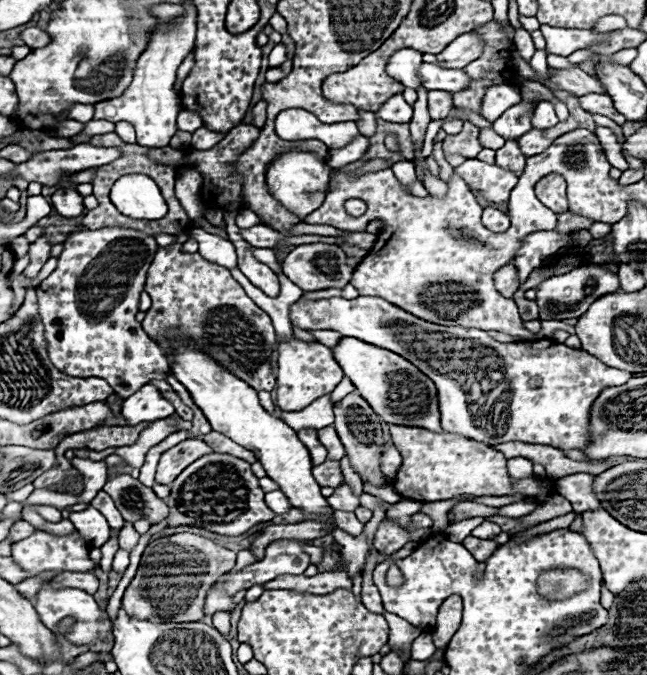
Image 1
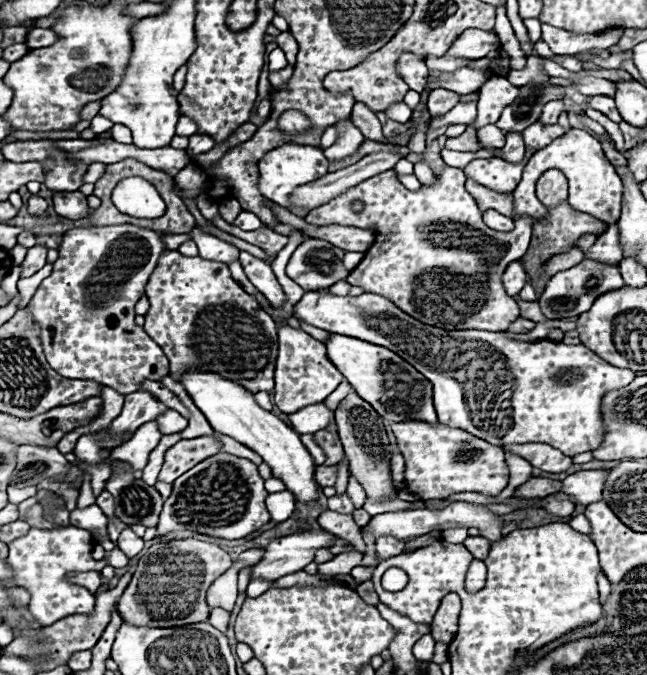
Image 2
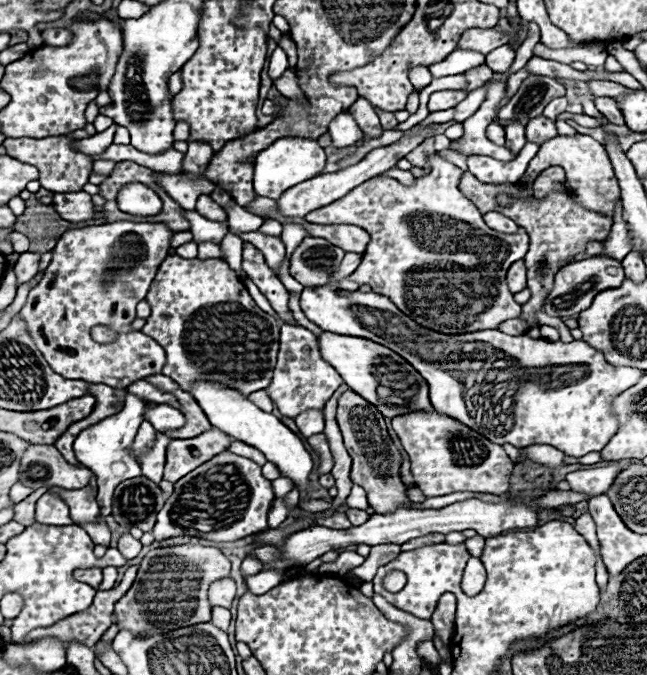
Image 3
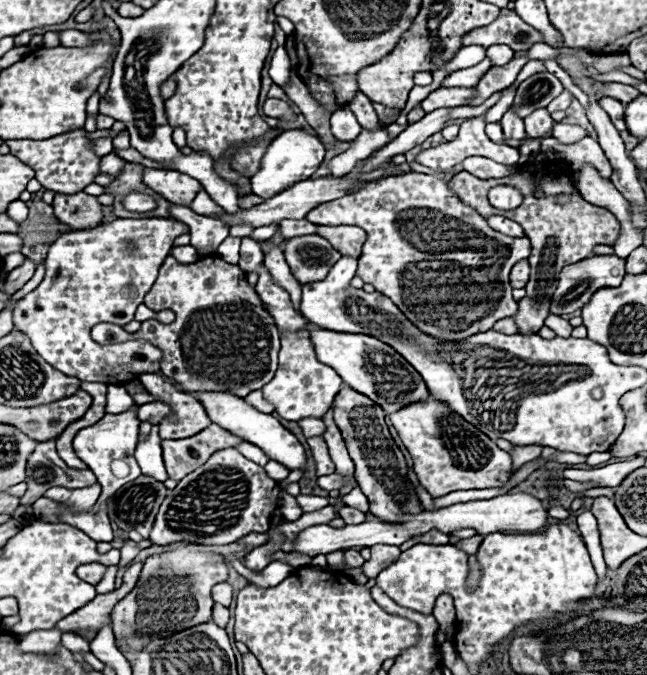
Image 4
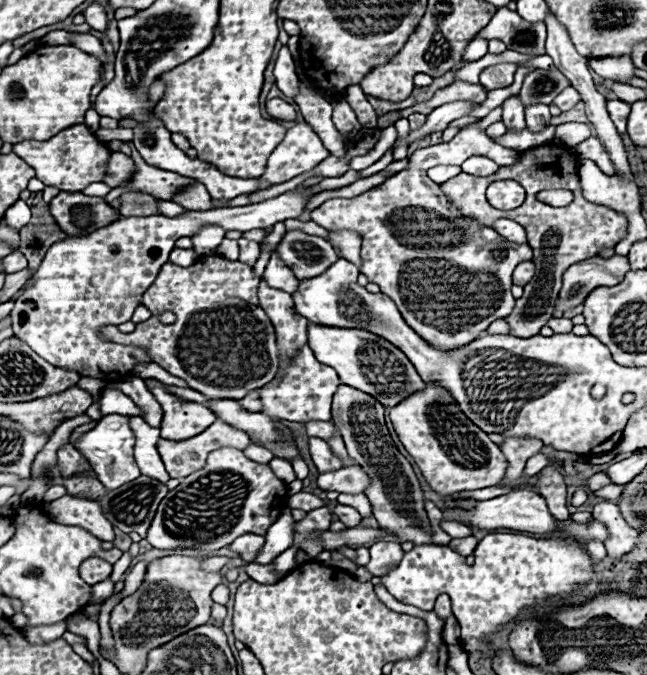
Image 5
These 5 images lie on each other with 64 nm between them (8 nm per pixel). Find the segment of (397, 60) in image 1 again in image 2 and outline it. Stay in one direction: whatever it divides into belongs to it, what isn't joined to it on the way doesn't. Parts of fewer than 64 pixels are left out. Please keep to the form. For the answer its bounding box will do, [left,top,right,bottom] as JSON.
[396,54,428,92]

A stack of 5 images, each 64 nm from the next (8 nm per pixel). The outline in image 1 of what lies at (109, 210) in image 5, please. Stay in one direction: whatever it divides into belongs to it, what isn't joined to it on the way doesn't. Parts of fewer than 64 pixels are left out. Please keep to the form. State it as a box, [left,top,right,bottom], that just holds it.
[52,188,84,218]

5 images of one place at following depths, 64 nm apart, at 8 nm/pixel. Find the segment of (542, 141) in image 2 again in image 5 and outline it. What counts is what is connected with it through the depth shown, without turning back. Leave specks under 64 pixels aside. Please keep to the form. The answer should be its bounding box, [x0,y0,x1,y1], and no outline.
[526,104,550,132]

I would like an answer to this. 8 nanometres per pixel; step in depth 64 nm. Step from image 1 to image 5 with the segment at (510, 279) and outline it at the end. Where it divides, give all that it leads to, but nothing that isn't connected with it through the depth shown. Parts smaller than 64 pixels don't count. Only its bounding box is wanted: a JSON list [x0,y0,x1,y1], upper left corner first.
[512,262,534,286]

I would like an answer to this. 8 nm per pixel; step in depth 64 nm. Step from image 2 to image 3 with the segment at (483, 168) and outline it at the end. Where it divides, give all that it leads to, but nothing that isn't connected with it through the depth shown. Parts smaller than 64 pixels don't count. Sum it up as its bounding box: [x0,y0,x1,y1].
[468,142,538,184]

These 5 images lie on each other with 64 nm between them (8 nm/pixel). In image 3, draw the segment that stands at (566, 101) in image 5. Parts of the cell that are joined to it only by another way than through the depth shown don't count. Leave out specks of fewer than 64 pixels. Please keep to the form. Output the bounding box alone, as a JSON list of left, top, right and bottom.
[544,96,568,120]

